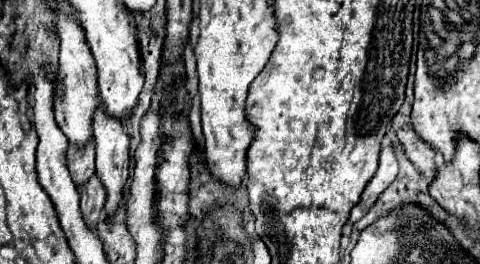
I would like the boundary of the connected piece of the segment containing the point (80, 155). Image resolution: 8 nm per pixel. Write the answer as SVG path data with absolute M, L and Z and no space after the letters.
M92 142L86 148L68 146L68 170L76 186L84 186L84 182L92 178L94 174L94 144Z

